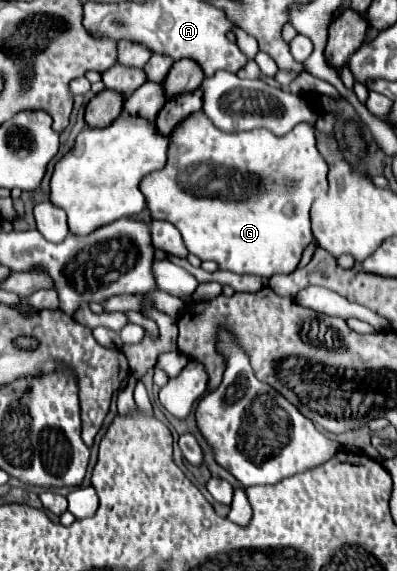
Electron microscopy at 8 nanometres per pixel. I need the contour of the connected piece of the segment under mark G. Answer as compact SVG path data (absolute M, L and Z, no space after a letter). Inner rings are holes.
M195 111L173 129L169 141L171 143L165 167L161 171L145 175L139 183L151 219L163 219L175 225L183 237L187 251L197 255L201 261L215 261L219 269L241 275L259 275L267 279L295 271L303 249L313 239L309 221L311 205L321 193L327 191L329 165L317 151L315 125L299 123L283 137L275 137L263 129L223 133L213 127L203 111Z

